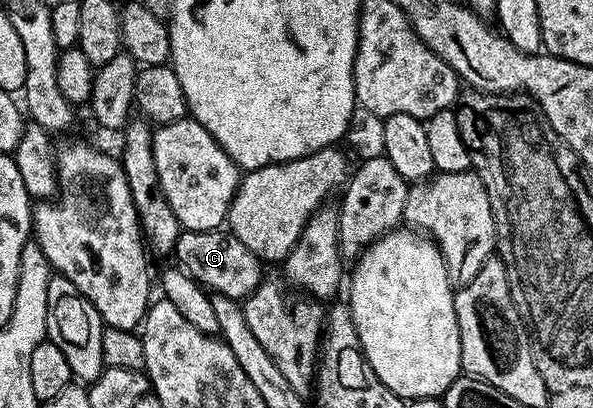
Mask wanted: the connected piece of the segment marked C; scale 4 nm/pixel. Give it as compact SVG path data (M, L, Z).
M225 229L183 230L174 246L173 257L178 258L177 265L195 278L199 286L207 291L223 294L235 300L244 300L264 281L263 263L236 236Z

